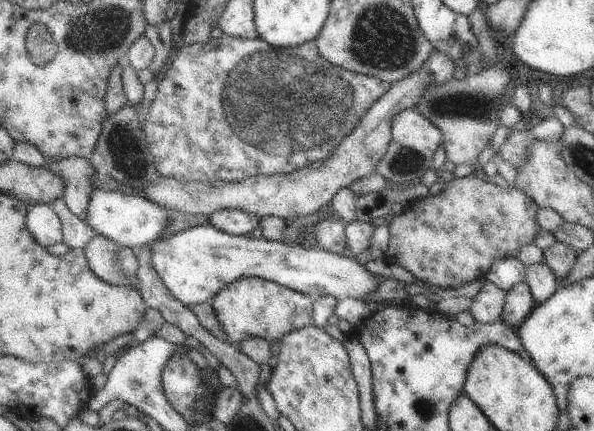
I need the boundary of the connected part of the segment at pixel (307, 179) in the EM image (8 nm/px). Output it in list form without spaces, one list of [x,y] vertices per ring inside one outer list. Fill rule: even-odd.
[[[422,66],[418,71],[410,73],[406,79],[391,84],[391,88],[370,107],[370,111],[362,117],[358,127],[353,129],[346,139],[342,139],[342,143],[336,147],[331,156],[322,161],[315,161],[304,169],[288,175],[257,175],[232,183],[227,181],[186,183],[163,177],[158,185],[148,187],[142,196],[165,209],[182,210],[189,214],[211,216],[215,211],[234,208],[259,218],[276,216],[288,219],[297,215],[308,217],[310,220],[315,219],[317,211],[328,208],[338,191],[350,187],[357,179],[376,172],[376,167],[390,143],[392,117],[414,107],[420,101],[422,91],[426,91],[426,87],[433,83],[433,80],[433,73]]]

